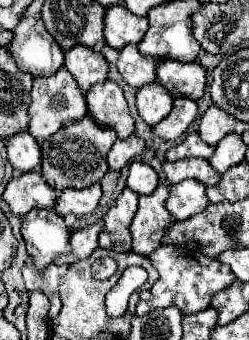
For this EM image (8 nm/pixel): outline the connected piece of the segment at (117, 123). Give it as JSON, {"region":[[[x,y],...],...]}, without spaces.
{"region":[[[105,81],[93,85],[85,93],[85,97],[95,123],[113,129],[119,139],[127,139],[133,135],[133,117],[129,115],[127,101],[117,83]]]}

